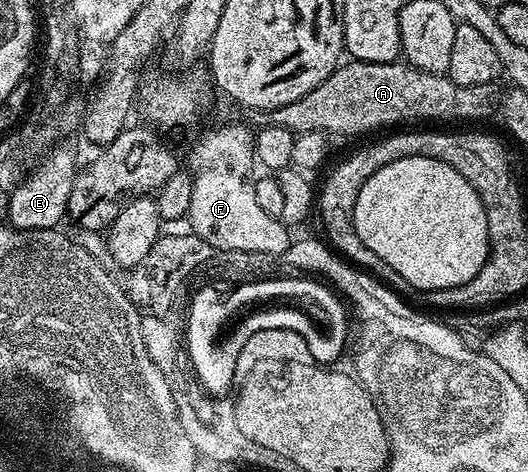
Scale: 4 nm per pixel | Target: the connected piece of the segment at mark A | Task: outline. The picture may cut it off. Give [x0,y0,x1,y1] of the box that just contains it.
[267,59,499,137]

